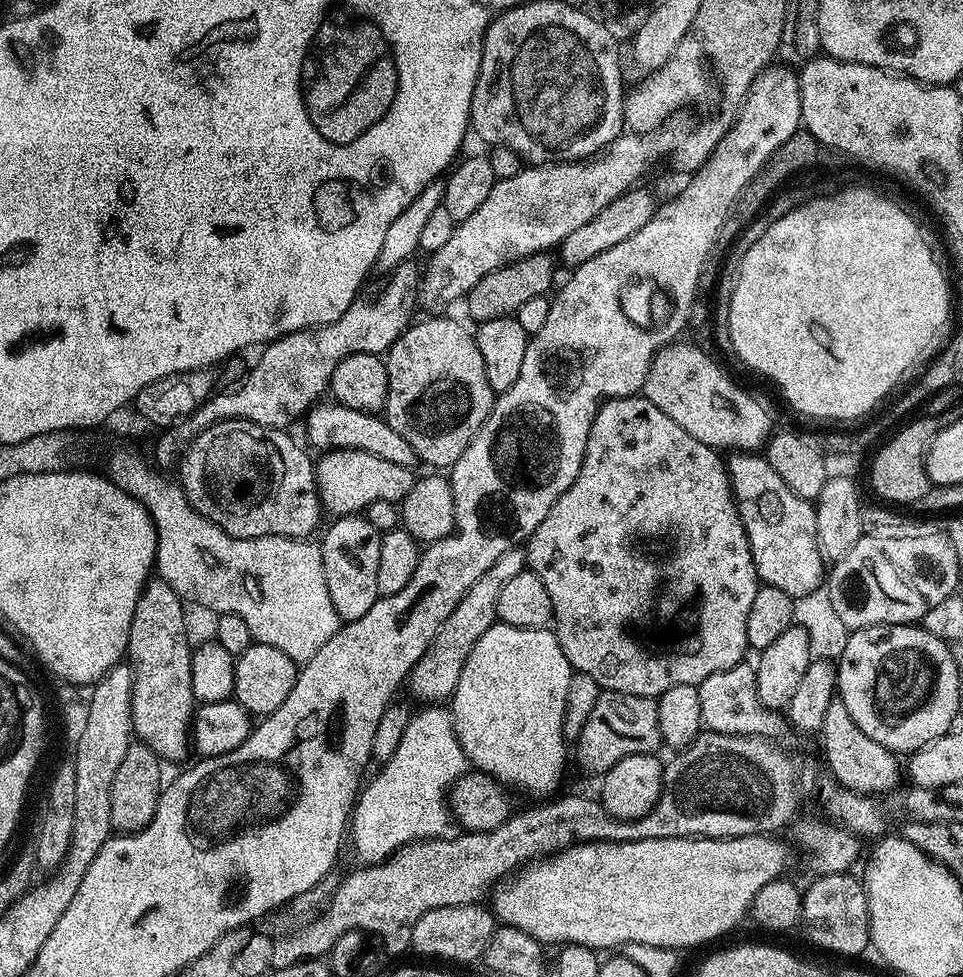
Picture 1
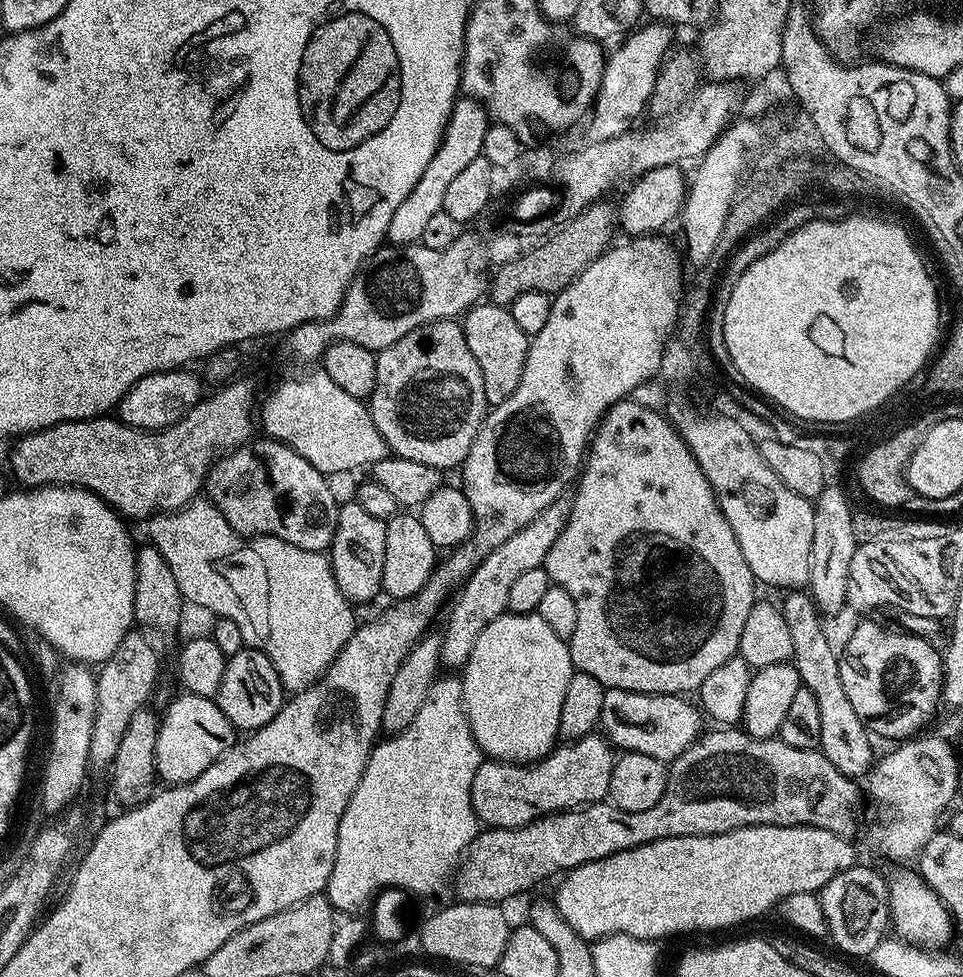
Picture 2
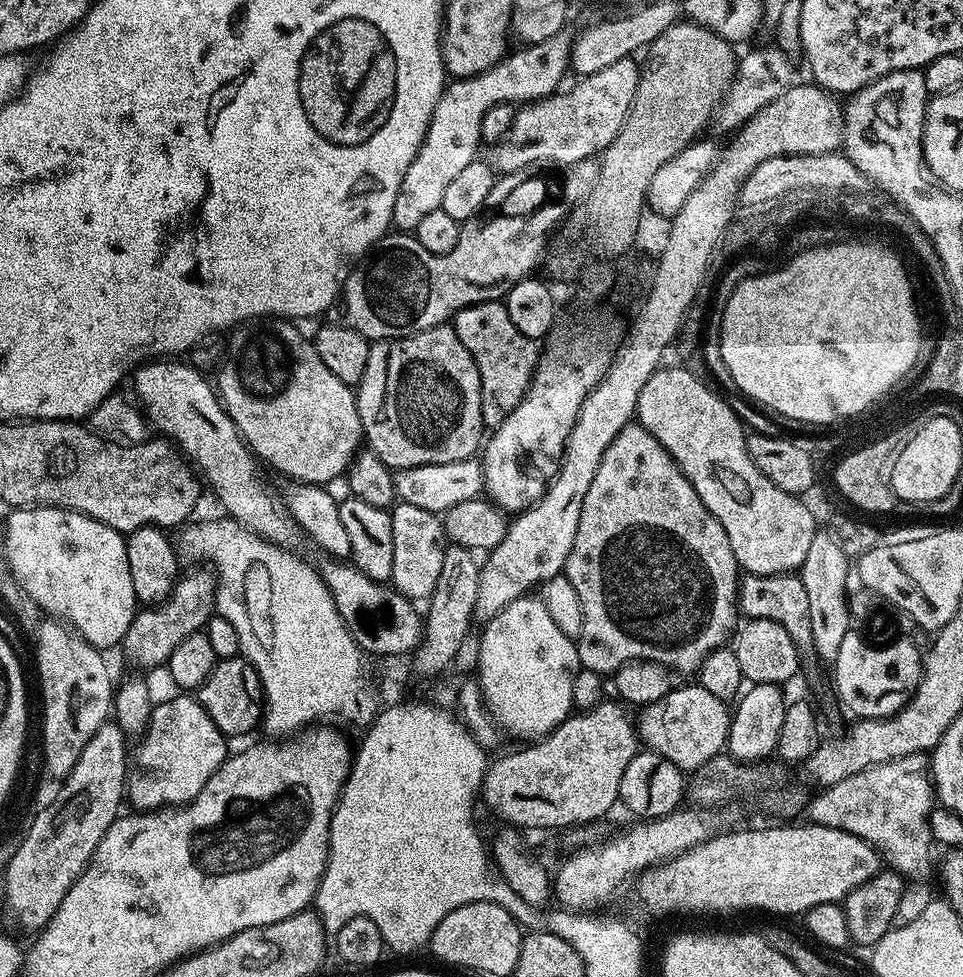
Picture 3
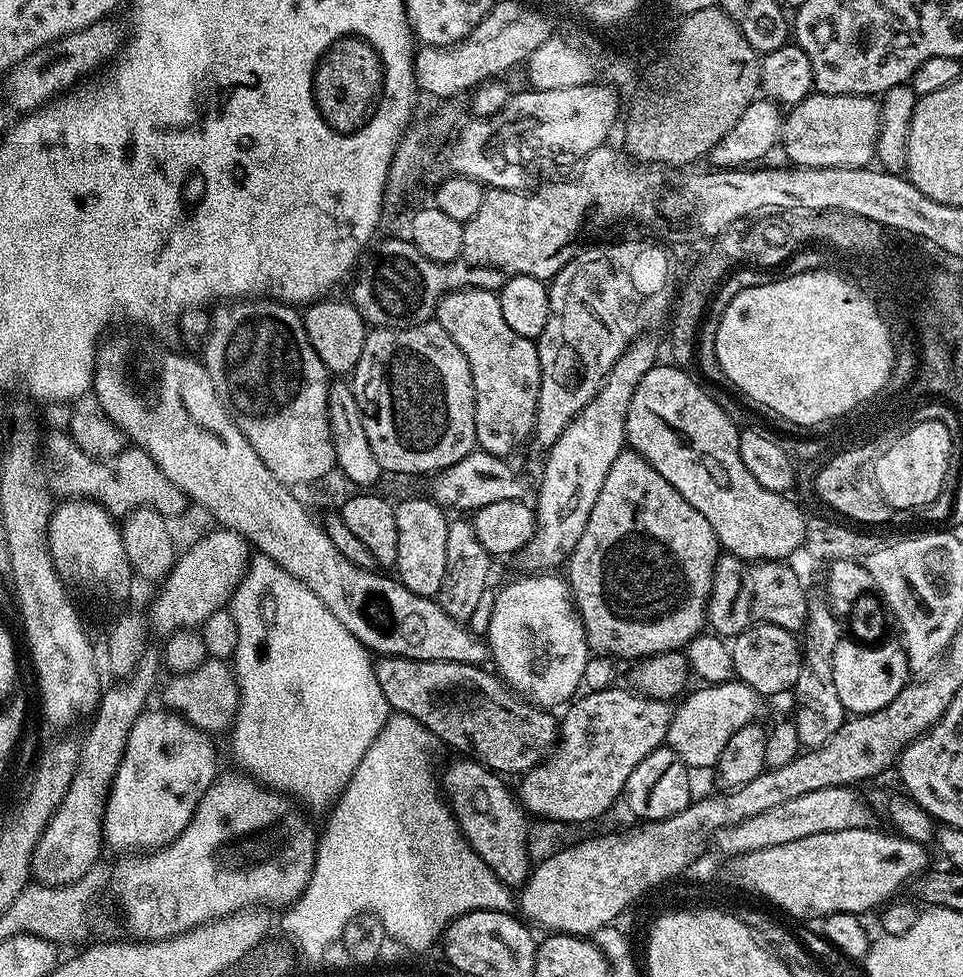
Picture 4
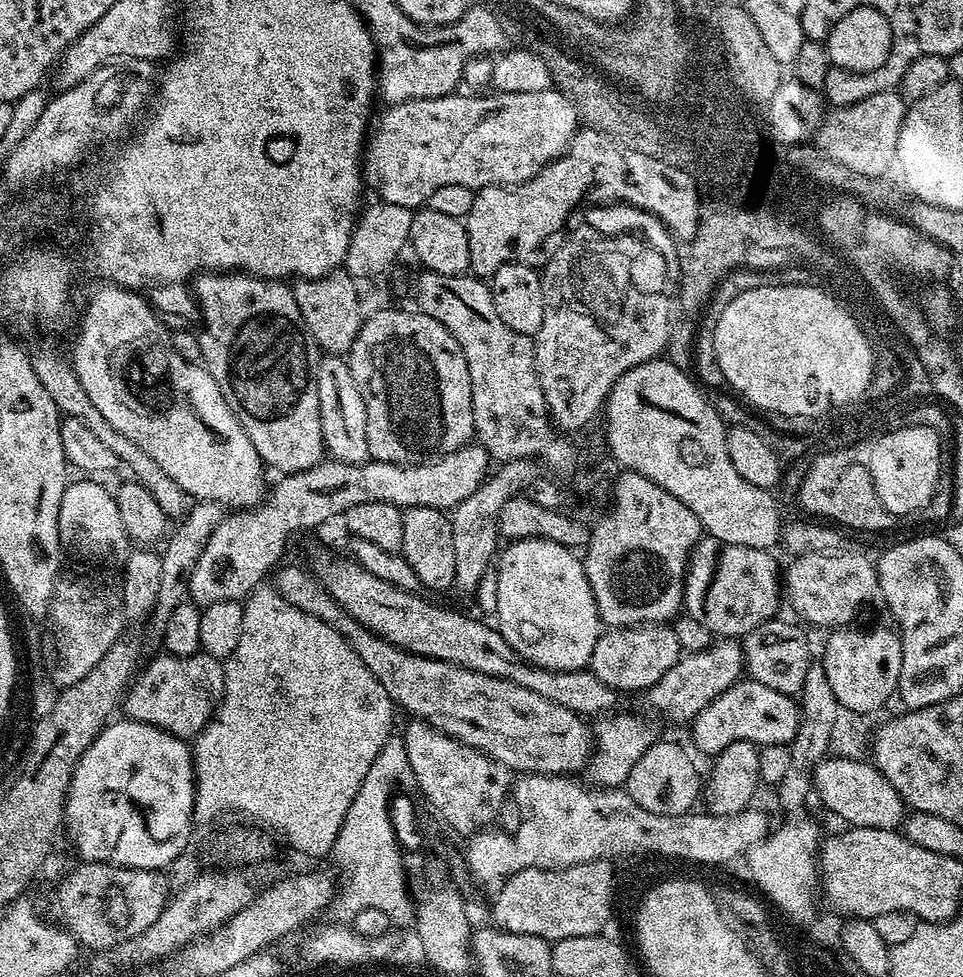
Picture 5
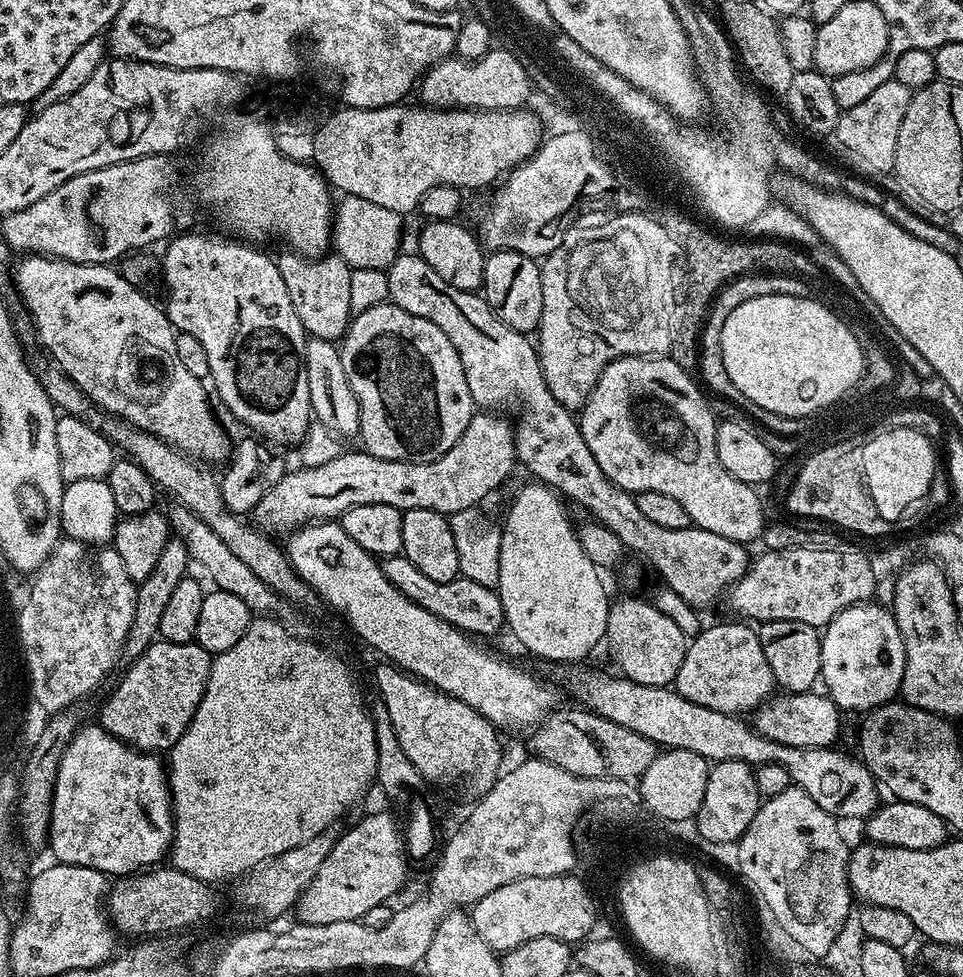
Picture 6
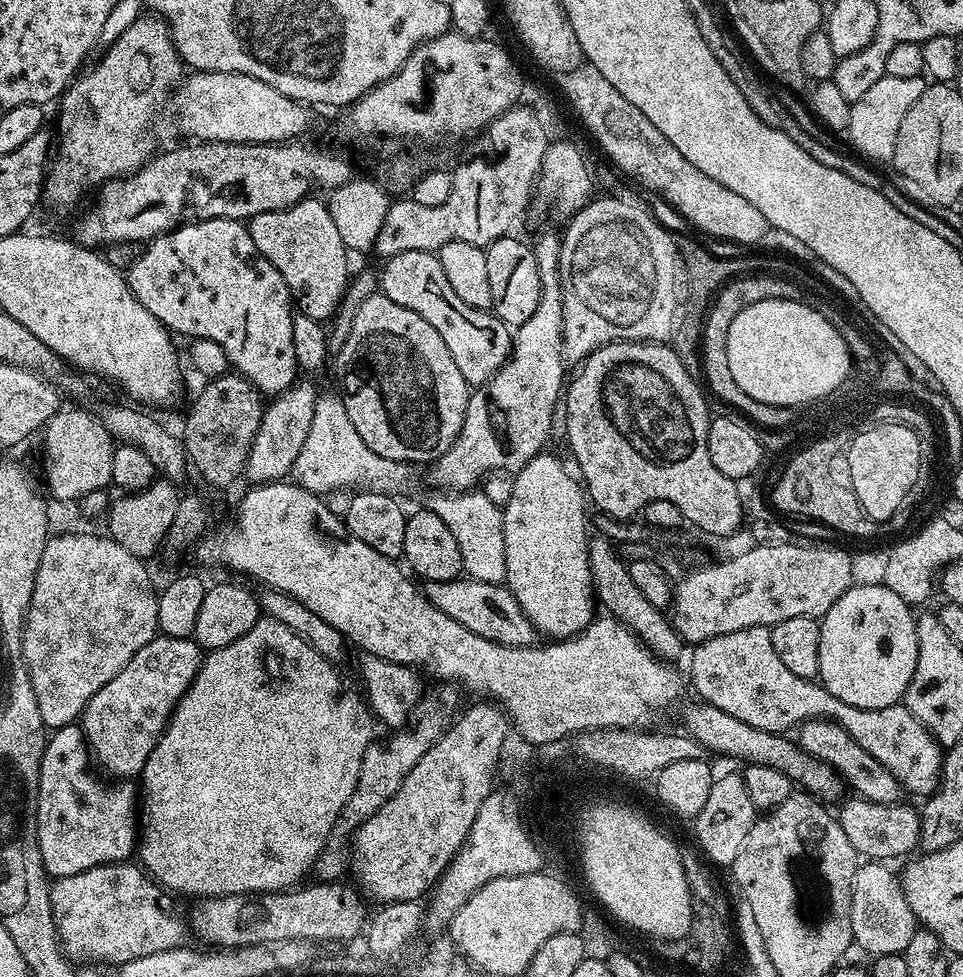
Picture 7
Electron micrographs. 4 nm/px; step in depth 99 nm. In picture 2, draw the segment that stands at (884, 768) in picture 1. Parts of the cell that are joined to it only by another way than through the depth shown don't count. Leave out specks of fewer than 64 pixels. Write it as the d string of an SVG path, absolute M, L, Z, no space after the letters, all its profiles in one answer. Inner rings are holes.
M792 590L785 596L788 597L785 598L784 604L779 605L779 610L786 618L786 626L790 626L792 660L800 675L801 685L808 688L814 694L814 698L818 698L818 711L822 721L819 751L823 752L826 758L830 758L834 766L838 766L843 776L867 777L868 769L874 763L873 737L864 720L858 718L858 714L854 714L854 705L850 698L846 698L846 686L842 686L840 661L826 642L822 613L807 591Z

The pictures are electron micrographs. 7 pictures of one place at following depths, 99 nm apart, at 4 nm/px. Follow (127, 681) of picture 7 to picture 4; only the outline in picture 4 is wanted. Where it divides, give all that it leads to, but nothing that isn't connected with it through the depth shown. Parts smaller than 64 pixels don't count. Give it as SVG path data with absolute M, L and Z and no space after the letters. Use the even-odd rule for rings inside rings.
M204 660L198 670L190 670L181 676L173 675L172 681L164 688L163 707L176 712L203 732L227 733L236 720L236 711L240 705L240 688L236 684L233 665L226 660Z

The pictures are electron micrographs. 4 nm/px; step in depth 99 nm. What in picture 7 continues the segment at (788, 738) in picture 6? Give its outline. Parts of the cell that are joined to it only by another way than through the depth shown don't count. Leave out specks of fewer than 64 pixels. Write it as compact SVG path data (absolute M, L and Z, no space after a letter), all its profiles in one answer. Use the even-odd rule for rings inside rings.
M805 720L799 725L799 732L800 747L805 748L814 758L826 762L851 791L852 788L856 791L853 793L857 797L883 804L894 804L901 799L902 789L898 781L870 754L866 754L866 750L862 750L862 746L858 746L858 742L854 742L846 730L842 730L837 720Z

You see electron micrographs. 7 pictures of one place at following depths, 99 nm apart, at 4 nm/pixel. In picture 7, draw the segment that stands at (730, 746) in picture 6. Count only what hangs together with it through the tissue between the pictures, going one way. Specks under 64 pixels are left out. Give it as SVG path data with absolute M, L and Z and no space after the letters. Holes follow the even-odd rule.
M695 703L684 712L683 731L702 742L705 753L717 752L718 755L729 756L732 760L744 760L745 765L774 766L774 770L782 770L782 774L786 774L793 785L800 787L801 784L805 793L815 796L821 802L839 801L845 795L843 792L846 792L846 785L840 775L826 762L811 756L795 739L787 740L789 737L779 732L758 730L758 726L746 726L746 722L726 714L726 710L718 710L712 704Z

